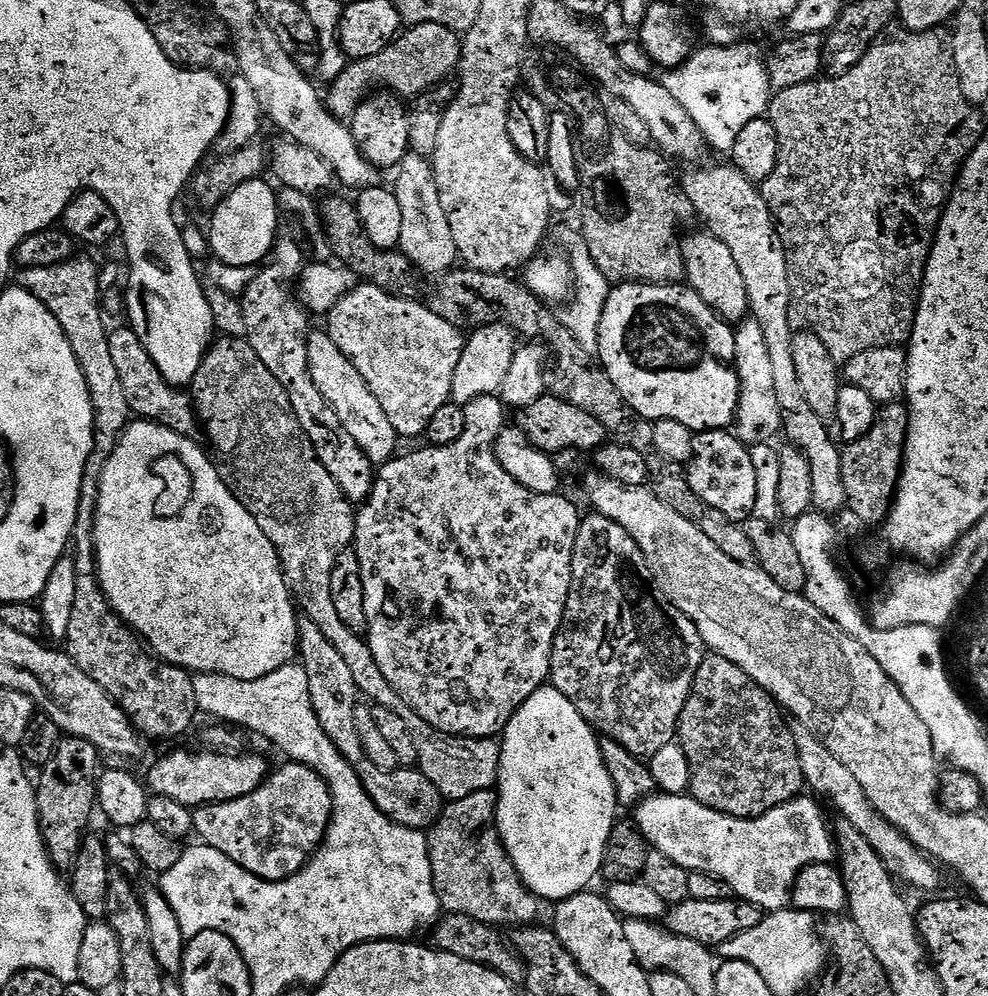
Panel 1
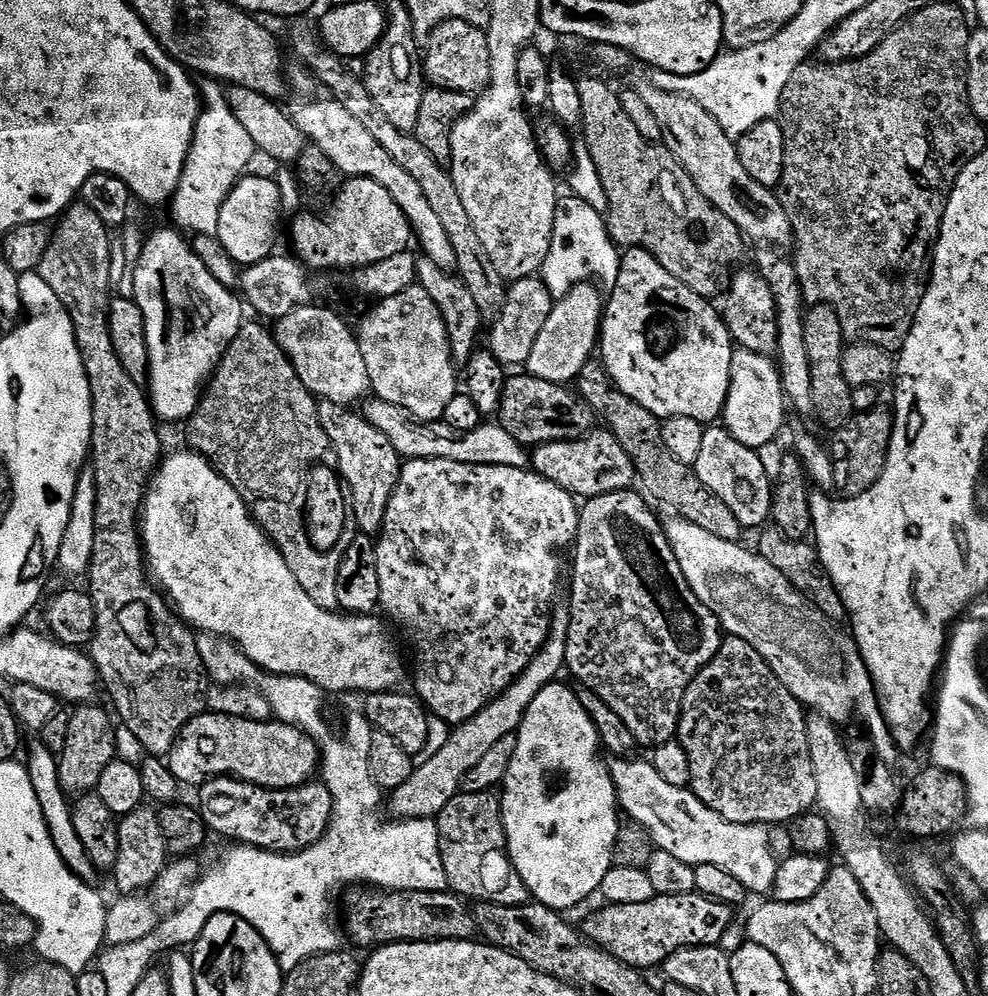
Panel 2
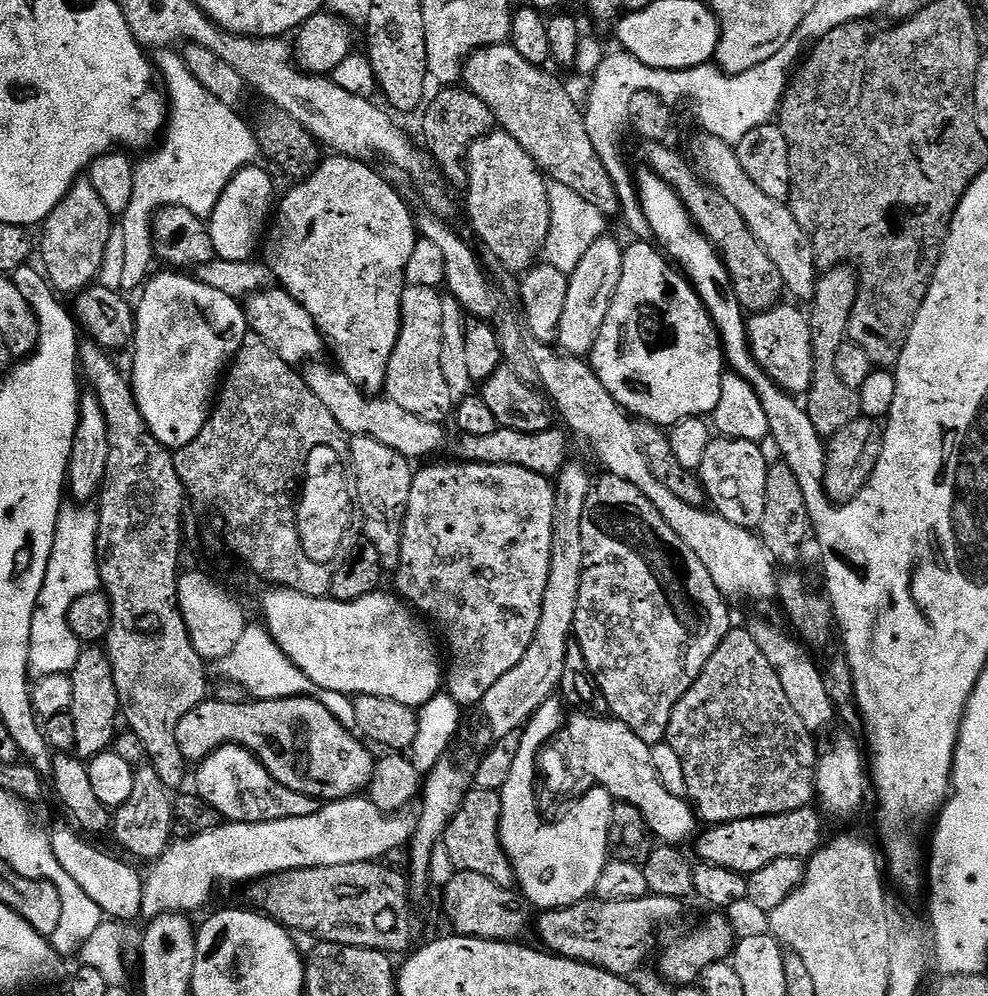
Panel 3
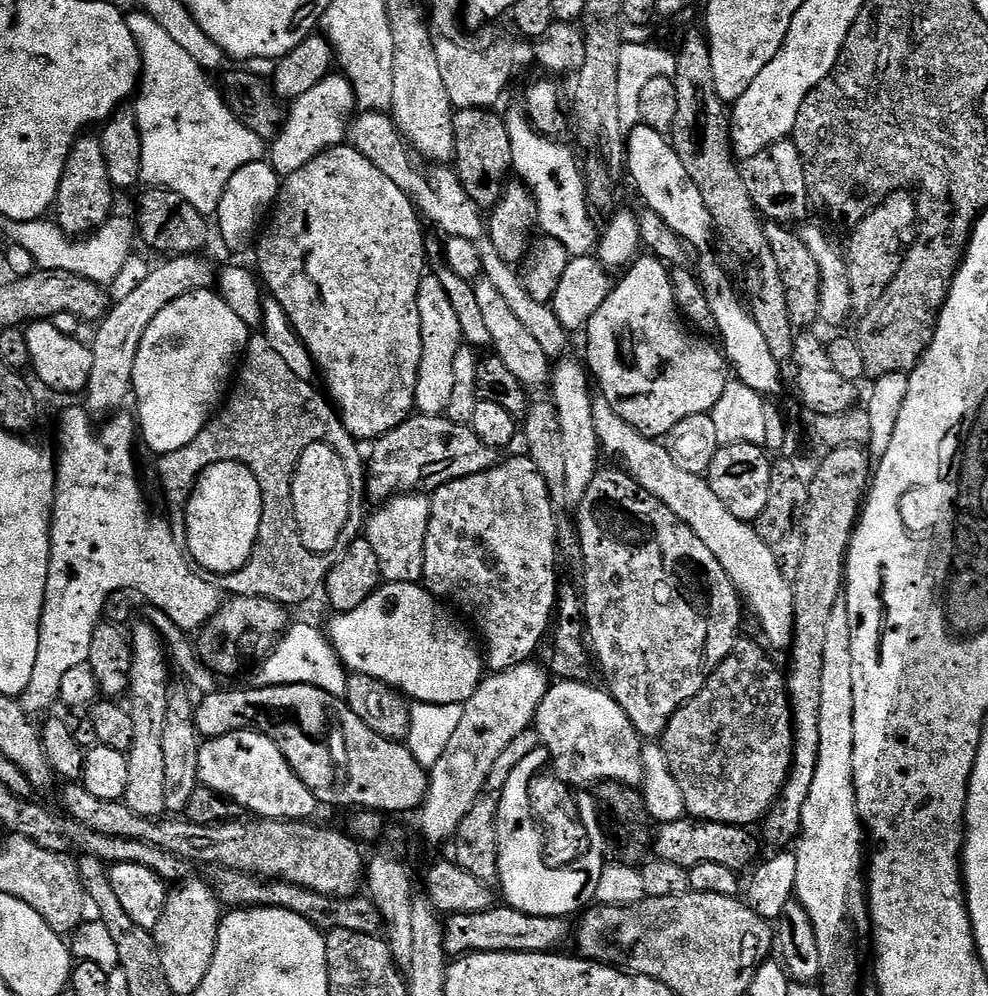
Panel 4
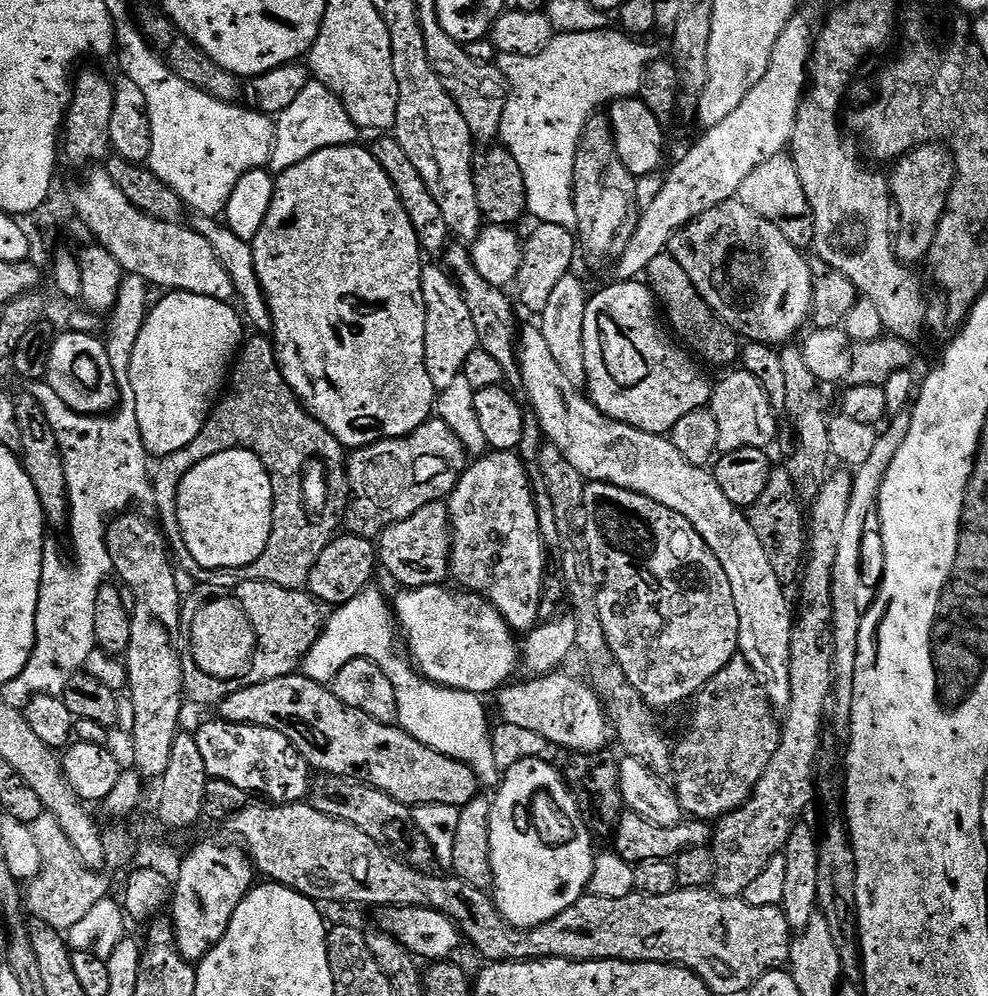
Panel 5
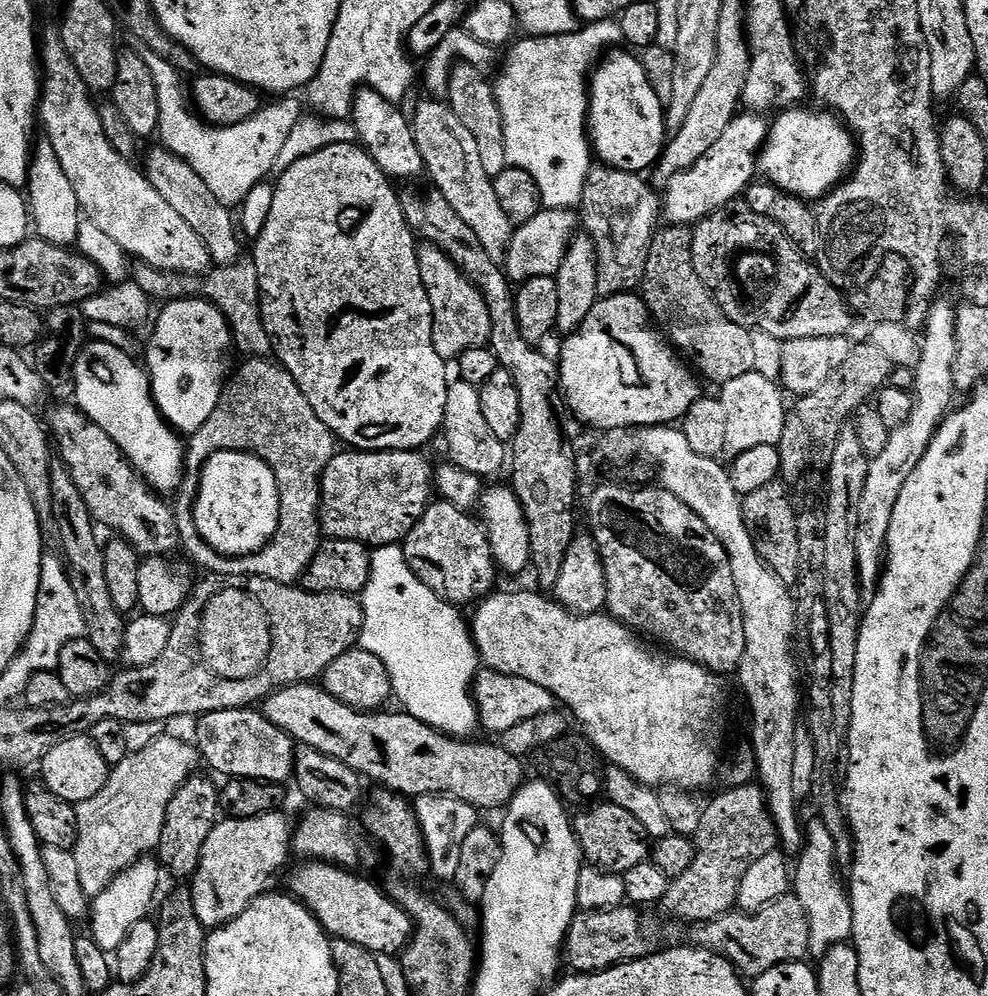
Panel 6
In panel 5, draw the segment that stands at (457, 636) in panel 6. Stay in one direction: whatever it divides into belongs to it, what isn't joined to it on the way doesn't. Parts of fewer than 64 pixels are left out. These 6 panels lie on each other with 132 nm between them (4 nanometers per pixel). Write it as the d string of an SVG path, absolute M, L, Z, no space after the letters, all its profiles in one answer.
M376 586L365 588L349 604L339 605L333 612L336 613L327 617L323 632L304 656L303 675L314 681L330 684L338 670L346 666L346 662L373 660L394 686L399 727L423 745L430 746L456 761L470 764L483 789L499 788L503 773L496 762L492 730L488 728L488 716L481 701L483 699L477 693L444 688L423 679L405 657L404 661L396 653L398 628L394 623L394 612L389 601L388 604L384 601L383 594Z

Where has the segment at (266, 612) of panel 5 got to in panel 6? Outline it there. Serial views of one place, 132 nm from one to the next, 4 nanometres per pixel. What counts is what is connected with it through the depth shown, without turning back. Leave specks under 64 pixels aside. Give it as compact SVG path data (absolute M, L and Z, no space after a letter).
M257 579L251 581L250 591L256 600L264 600L264 608L268 608L268 616L272 616L272 632L276 632L276 648L272 648L272 664L268 664L268 672L256 672L255 676L232 684L227 689L226 696L232 699L229 701L233 708L259 705L277 688L288 688L291 684L319 679L330 662L346 654L357 643L362 613L359 603L351 595L342 592L306 592L303 587L280 584L278 581L265 580L263 584L259 584Z

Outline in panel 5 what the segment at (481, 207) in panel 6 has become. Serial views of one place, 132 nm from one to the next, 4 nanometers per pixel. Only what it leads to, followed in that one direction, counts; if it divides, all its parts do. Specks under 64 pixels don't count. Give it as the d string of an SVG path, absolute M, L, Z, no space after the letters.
M420 60L416 72L398 76L395 82L399 85L398 113L392 129L395 138L426 182L449 231L455 237L461 235L463 238L458 238L471 242L484 228L473 180L476 148L471 130L439 74L432 66L424 68L424 60Z

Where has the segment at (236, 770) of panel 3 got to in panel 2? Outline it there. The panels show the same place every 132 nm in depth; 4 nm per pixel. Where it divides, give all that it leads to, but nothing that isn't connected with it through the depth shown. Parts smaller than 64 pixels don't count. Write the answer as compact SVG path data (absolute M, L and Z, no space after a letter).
M218 776L207 780L205 784L199 785L198 792L200 792L200 802L198 802L199 812L207 824L207 831L214 834L217 832L220 836L225 836L226 839L232 840L228 842L235 842L240 846L247 846L249 848L264 848L267 852L283 852L291 854L293 852L301 852L302 849L308 848L311 844L316 844L324 836L324 832L328 828L329 822L332 820L332 795L330 790L322 782L309 782L300 785L299 788L260 788L256 784L247 784L244 780L233 780L230 776Z

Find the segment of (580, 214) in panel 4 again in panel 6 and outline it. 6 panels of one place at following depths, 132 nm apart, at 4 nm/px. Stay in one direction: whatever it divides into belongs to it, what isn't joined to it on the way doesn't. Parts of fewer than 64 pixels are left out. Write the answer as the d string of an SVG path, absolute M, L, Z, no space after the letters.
M609 18L585 23L570 34L520 38L507 49L508 57L500 68L500 77L494 81L494 103L499 112L504 163L509 168L525 172L536 185L545 209L568 208L580 203L584 181L590 173L590 140L586 135L590 73L601 59L600 52L606 51L611 44L620 43L619 23Z

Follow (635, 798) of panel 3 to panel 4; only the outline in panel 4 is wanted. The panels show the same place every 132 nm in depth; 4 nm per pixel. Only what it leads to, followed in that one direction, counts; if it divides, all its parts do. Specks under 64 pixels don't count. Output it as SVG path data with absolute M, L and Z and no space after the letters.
M560 680L553 683L537 708L534 730L540 735L540 744L547 748L561 777L577 785L595 785L605 780L618 780L622 784L639 785L644 778L642 737L618 702L603 687L591 688L591 683L579 680Z

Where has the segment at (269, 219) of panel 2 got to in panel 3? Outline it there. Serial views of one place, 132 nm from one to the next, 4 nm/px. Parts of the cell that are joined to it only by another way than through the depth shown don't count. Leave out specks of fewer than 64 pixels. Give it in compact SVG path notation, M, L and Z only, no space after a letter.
M260 166L242 169L227 184L208 222L217 258L238 262L251 259L255 255L253 252L259 247L274 208L274 188L275 181Z

